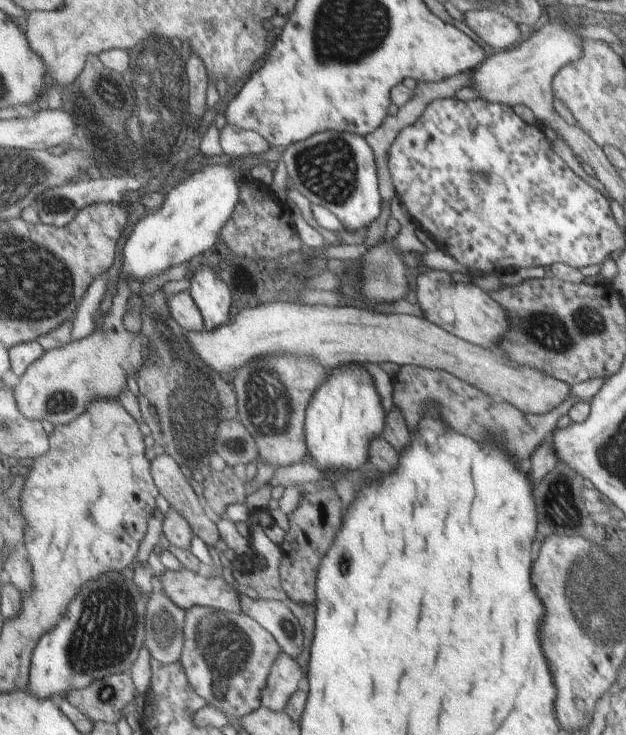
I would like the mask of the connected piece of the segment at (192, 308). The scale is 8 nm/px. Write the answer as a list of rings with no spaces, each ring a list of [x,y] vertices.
[[[189,290],[168,297],[167,303],[170,315],[185,331],[203,332],[206,329],[202,311]]]

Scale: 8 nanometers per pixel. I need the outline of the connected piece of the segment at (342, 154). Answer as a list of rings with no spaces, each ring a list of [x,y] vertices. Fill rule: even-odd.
[[[334,131],[312,134],[305,141],[286,146],[280,157],[285,163],[289,184],[310,204],[327,208],[342,224],[342,230],[365,228],[379,216],[379,184],[372,150],[364,137]]]

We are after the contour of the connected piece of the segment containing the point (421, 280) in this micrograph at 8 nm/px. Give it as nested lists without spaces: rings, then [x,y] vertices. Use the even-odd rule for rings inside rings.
[[[435,269],[420,272],[415,278],[415,296],[423,318],[475,346],[499,348],[499,338],[506,336],[506,312],[488,294],[473,284],[472,276]]]

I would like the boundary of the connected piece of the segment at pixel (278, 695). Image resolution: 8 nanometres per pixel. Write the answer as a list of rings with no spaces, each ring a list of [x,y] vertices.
[[[279,653],[261,694],[261,706],[275,712],[283,711],[287,699],[297,690],[297,682],[302,677],[299,669],[289,655]]]

